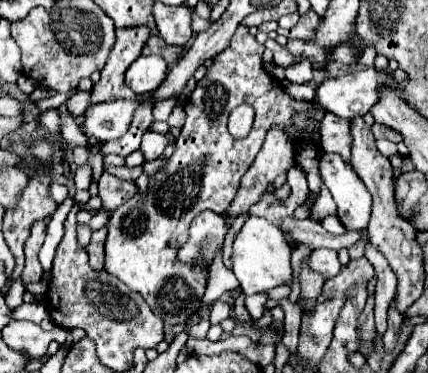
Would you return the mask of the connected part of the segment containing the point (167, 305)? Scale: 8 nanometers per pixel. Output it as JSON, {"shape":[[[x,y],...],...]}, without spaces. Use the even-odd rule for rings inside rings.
{"shape":[[[239,25],[229,47],[215,57],[215,63],[185,103],[187,119],[175,141],[175,153],[149,181],[147,191],[137,193],[111,213],[105,241],[105,271],[137,291],[165,325],[185,325],[197,315],[197,305],[193,309],[193,303],[201,301],[209,279],[209,269],[177,259],[179,247],[187,243],[191,221],[205,209],[225,211],[229,207],[235,187],[239,187],[239,179],[261,151],[267,131],[275,123],[285,123],[291,141],[303,139],[319,145],[317,123],[321,123],[325,111],[311,101],[289,97],[281,83],[263,69],[263,51],[265,47],[249,33],[249,27]],[[243,103],[255,109],[255,125],[249,137],[233,139],[227,131],[227,117]],[[295,113],[309,117],[307,129],[299,131],[293,125]]]}

